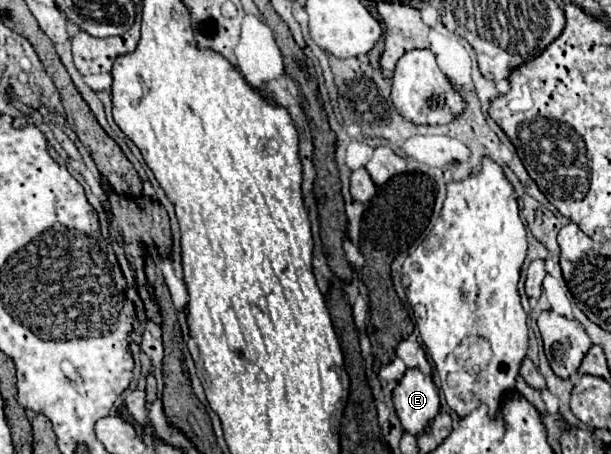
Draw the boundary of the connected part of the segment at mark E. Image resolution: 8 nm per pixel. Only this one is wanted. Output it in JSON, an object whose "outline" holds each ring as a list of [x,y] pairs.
{"outline":[[[409,368],[393,390],[393,404],[405,432],[419,436],[439,412],[439,390],[431,376]]]}

